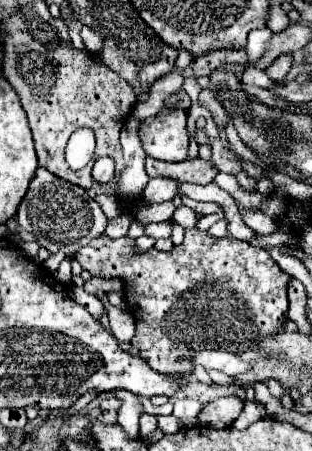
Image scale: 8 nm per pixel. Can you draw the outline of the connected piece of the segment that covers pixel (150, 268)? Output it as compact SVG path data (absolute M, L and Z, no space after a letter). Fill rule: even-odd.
M197 227L185 229L185 239L171 251L157 251L155 247L137 252L135 241L127 236L111 239L101 235L75 253L75 259L93 277L119 277L125 281L125 299L129 311L137 319L137 333L131 345L139 345L139 357L159 373L187 373L191 371L189 357L195 349L225 349L231 353L255 349L263 337L277 333L287 319L287 287L291 277L283 273L269 253L261 247L241 243L233 237L211 237ZM201 285L209 285L215 293L189 293Z

